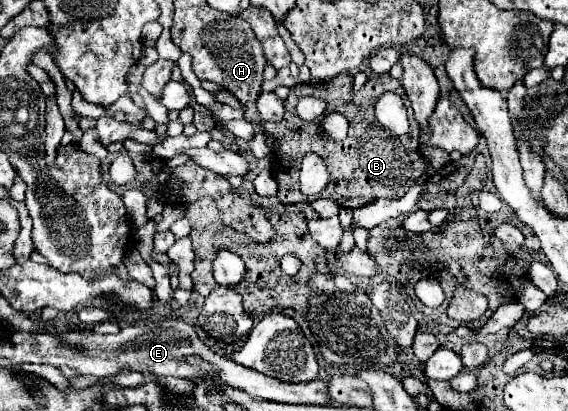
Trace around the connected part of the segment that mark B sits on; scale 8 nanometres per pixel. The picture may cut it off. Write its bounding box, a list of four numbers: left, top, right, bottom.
[307,74,425,208]

